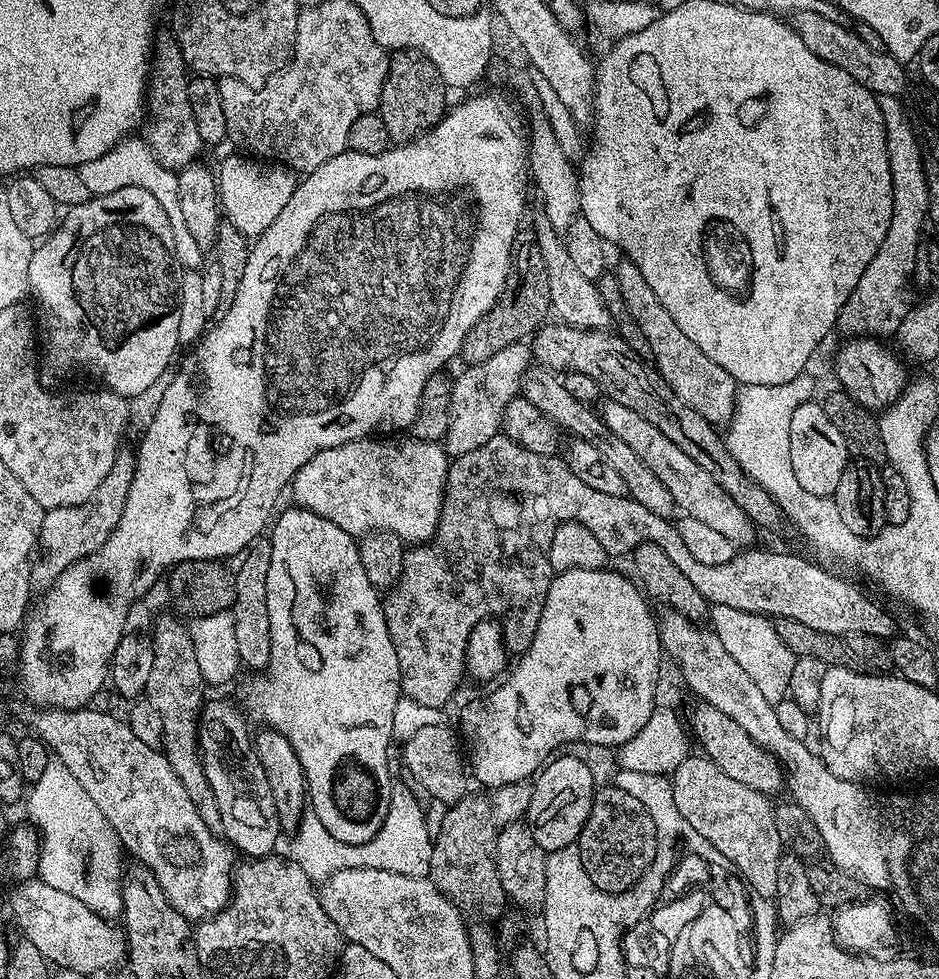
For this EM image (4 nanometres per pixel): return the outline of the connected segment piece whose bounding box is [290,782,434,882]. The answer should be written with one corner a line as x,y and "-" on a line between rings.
400,782
393,783
390,794
390,806
382,822
382,830
365,844
347,844
338,842
318,822
315,814
304,814
296,828
292,840
291,859
302,869
309,880
323,882
329,880
338,870
351,868
389,868
394,874
406,874
410,878
427,876
430,870
430,854
434,836
428,833
428,820
424,817
424,808
420,800

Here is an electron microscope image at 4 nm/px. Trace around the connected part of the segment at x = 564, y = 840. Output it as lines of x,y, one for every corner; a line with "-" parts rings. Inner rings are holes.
557,755
540,769
532,784
532,797
526,813
526,823
534,834
534,842
547,854
573,847
590,814
592,805
592,768
576,756

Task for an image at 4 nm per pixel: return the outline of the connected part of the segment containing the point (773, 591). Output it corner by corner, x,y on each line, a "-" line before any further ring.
497,434
494,438
490,438
490,442
486,442
483,446
478,446
478,450
470,450
470,454
462,454
449,463
448,481
444,487
444,501
442,502
440,521
436,527
436,533
434,533
427,546
413,547
405,555
404,565
400,571
399,578
396,579
395,584
391,588
387,589
386,595
383,597
382,603
384,605
386,626
390,630
390,638
394,642
394,650
398,653
400,690
405,697
421,703
422,706
443,709
446,705
444,703
455,694
456,687
460,684
460,679
465,679
464,655
466,654
466,642
470,638
470,632
474,630
474,626
478,626
478,622
483,620
491,618
500,621
500,626
504,630
504,644
507,646
509,653
522,654
527,650
530,642
534,642
536,627
542,618
542,606
546,602
546,594
550,590
550,582
554,575
552,569
548,567
548,543
554,538
554,530
559,524
565,524
566,522
579,522
582,526
586,526
586,530
590,530
590,534
594,534
594,538
598,538
598,542
602,542
602,546
607,550
609,557
612,558
616,558
616,556
627,557
633,550
643,544
653,544
661,547
666,555
674,561
674,566
678,566
678,570
682,570
682,574
686,574
687,580
694,585
694,590
698,590
698,594
702,594
702,598
708,601
709,605
734,606
734,610
746,610
750,614
758,614
759,616
769,618
777,616
794,618
794,622
802,622
805,626
811,626
813,630
823,630
826,634
834,634
841,638
850,634
874,634
881,638
892,638
897,635
896,620
882,605
875,604
858,585
851,584
850,581
843,580
842,577
835,576
832,572
827,572
822,565
811,564
806,557
795,556
792,552
771,552
768,548
748,546
743,550
737,551
736,556
730,558
730,562
722,562
722,566
706,566
703,562
698,562
698,558
694,558
694,554
690,554
689,548
682,543
682,534
678,534
676,525
671,519
658,517
653,511
642,506
641,503
632,500
630,495
615,496
614,494
602,494
599,490
593,490
592,487
586,486
586,482
582,482
582,478
578,478
578,474
574,474
574,470
570,470
570,466
559,455
534,454
534,450
526,450
526,446
518,446
518,442
514,442
509,436

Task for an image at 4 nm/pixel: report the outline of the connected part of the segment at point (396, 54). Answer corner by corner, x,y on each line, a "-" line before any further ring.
396,50
391,53
378,111
382,122
386,122
386,130
390,130
393,145
406,144
409,140
423,136
428,129
441,120
450,104
450,100
444,97
444,92
446,93
446,85
442,82
442,74
438,74
438,70
434,66
434,62
430,62
430,58
411,50

